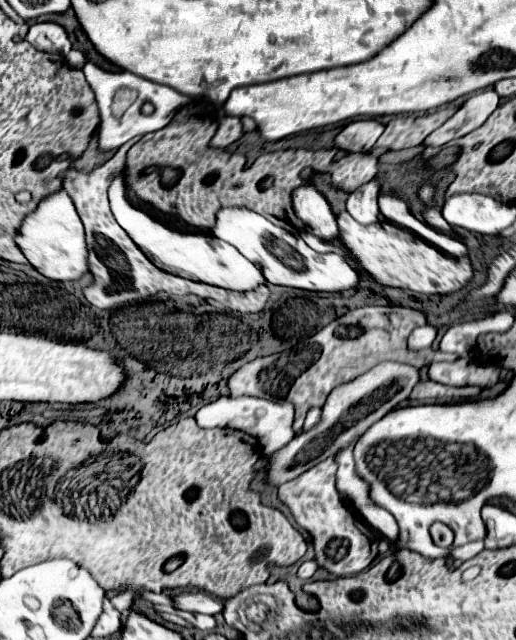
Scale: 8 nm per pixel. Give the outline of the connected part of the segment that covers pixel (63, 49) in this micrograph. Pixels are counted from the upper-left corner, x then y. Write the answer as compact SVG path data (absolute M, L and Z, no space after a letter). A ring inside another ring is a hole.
M35 22L35 24L31 24L29 34L27 34L27 40L35 48L45 50L45 52L57 52L57 54L63 54L63 56L69 54L71 42L69 42L63 26L59 26L55 22ZM35 24L47 24L47 26L43 30L39 30Z

